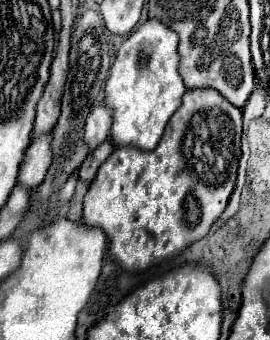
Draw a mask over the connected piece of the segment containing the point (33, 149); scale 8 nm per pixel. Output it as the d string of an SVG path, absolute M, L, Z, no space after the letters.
M48 132L44 138L36 138L30 142L20 166L18 184L38 188L50 164L52 164L52 132Z

